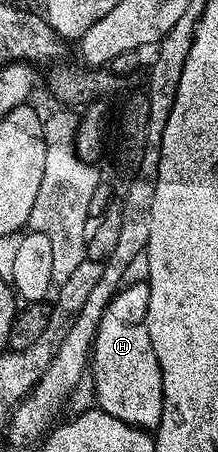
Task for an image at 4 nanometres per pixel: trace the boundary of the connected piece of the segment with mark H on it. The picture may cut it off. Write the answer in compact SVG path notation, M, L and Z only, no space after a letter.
M123 284L109 306L101 314L95 331L95 341L91 343L89 355L89 384L93 389L94 403L105 414L113 414L144 430L154 430L161 422L163 409L163 379L161 366L157 366L157 356L153 354L153 342L149 342L147 329L147 307L149 306L149 286Z

